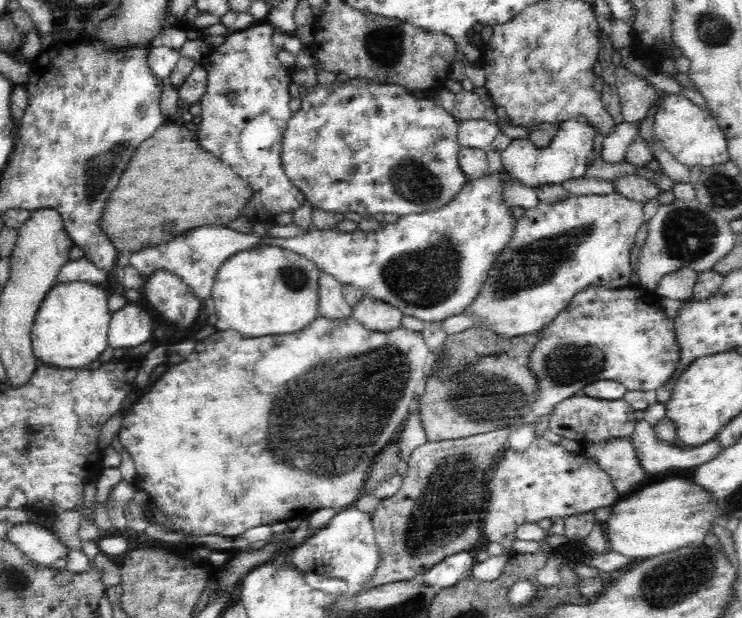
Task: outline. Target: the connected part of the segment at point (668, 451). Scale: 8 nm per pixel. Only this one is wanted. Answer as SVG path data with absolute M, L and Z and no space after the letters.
M644 419L636 422L630 437L640 466L647 476L656 476L668 470L691 472L700 464L716 458L716 455L724 449L715 439L692 448L680 448L680 446L668 444L658 438L654 428Z

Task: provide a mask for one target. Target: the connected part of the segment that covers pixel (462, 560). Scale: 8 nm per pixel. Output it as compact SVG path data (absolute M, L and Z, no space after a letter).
M466 550L452 554L444 558L439 564L430 568L422 575L422 581L436 592L451 588L457 582L468 579L476 559Z

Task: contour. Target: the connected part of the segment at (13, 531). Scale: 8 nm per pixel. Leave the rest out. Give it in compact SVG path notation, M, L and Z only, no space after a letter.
M36 522L12 523L5 539L40 567L67 569L69 548Z

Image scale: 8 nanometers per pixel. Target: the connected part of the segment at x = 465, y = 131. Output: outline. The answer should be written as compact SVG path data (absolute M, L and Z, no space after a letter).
M486 118L460 120L457 126L459 127L457 137L461 148L479 147L487 150L499 134L508 135L510 139L517 136L528 138L528 130L525 127L512 126L509 123L506 126L499 123L492 124Z

